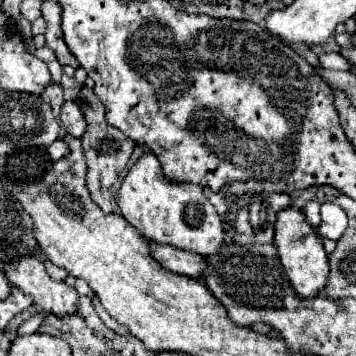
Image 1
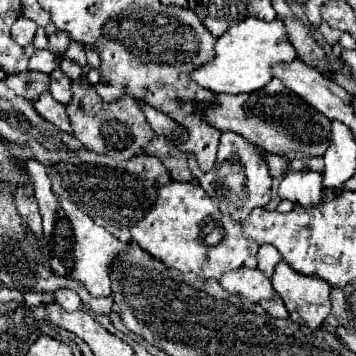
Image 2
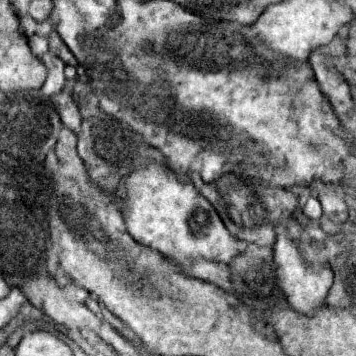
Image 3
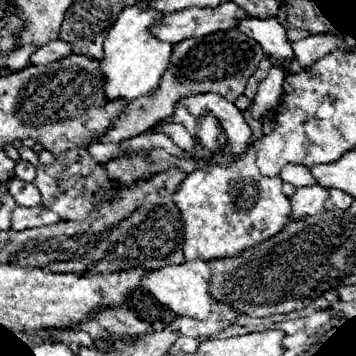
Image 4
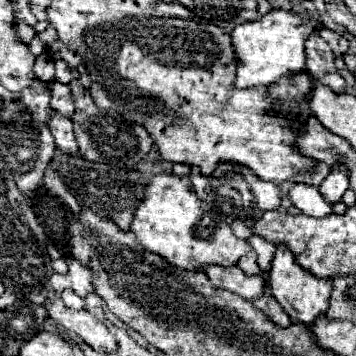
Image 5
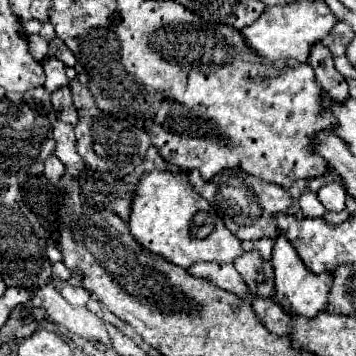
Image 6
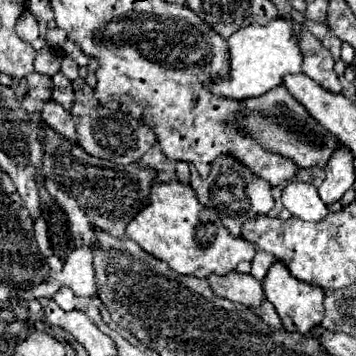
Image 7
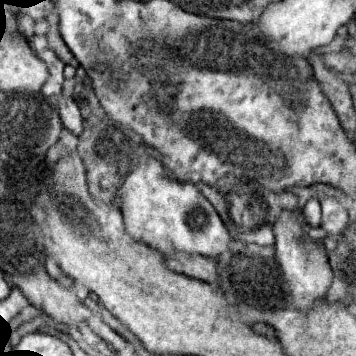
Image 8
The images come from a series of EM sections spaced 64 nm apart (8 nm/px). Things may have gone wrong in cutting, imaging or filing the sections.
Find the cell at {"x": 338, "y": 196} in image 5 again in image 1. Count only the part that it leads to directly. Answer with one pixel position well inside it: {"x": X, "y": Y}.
{"x": 334, "y": 224}

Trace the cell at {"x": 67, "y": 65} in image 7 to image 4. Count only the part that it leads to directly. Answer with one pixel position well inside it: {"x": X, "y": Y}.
{"x": 25, "y": 170}

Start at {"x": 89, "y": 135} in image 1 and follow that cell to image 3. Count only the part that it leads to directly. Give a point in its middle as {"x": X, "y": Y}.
{"x": 109, "y": 147}

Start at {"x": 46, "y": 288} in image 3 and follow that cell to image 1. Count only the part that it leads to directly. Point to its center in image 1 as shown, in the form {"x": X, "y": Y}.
{"x": 28, "y": 274}

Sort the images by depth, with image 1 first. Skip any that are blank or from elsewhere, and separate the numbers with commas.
1, 8, 3, 6, 5, 7, 2, 4

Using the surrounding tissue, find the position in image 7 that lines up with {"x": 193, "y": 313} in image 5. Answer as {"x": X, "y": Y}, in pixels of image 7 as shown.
{"x": 186, "y": 316}

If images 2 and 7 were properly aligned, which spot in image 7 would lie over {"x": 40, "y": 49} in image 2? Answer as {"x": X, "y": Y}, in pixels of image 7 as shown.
{"x": 43, "y": 46}

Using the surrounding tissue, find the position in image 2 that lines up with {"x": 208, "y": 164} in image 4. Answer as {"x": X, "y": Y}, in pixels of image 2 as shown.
{"x": 209, "y": 189}

